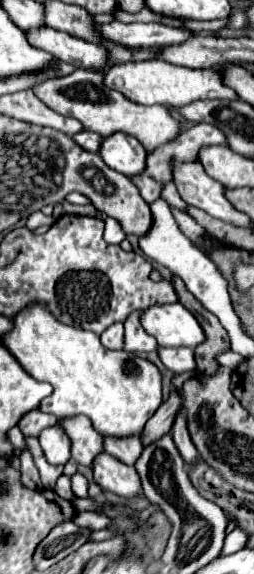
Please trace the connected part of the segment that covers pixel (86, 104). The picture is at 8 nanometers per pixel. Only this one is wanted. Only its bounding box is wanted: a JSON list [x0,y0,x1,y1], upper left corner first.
[33,68,181,154]

